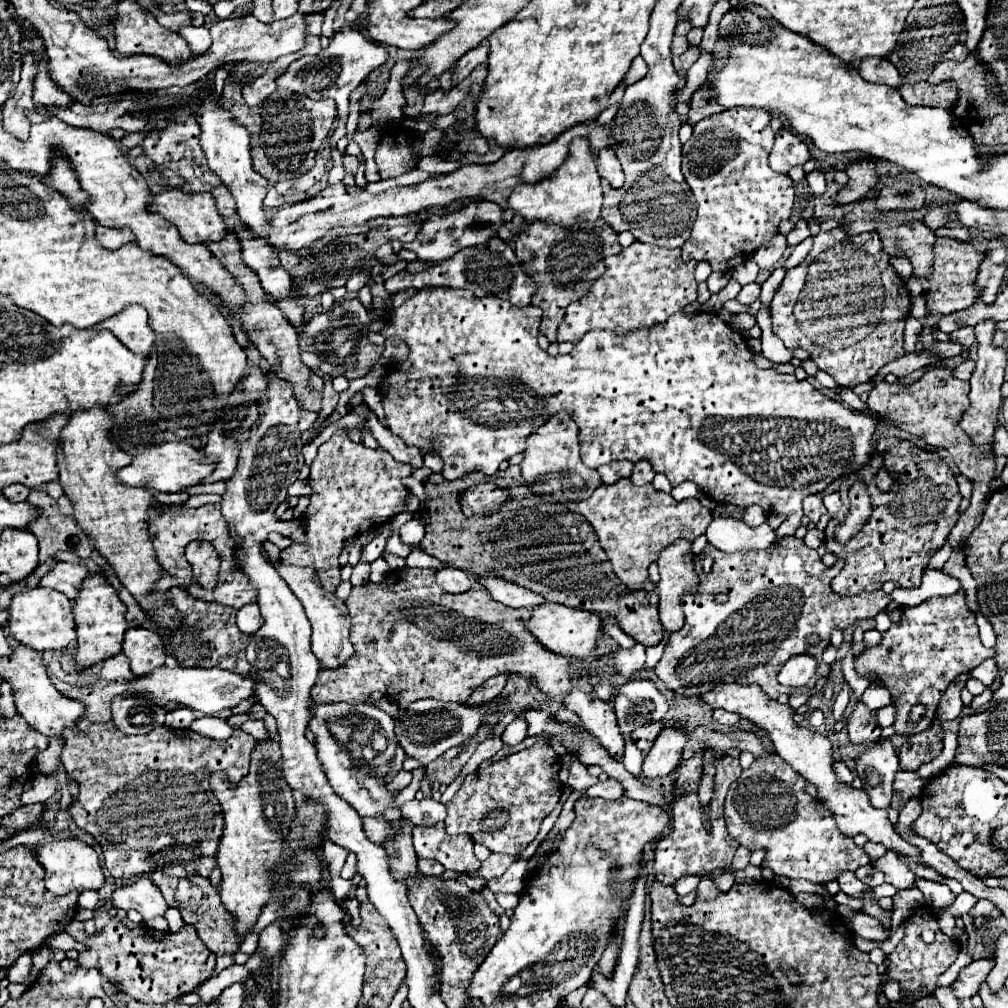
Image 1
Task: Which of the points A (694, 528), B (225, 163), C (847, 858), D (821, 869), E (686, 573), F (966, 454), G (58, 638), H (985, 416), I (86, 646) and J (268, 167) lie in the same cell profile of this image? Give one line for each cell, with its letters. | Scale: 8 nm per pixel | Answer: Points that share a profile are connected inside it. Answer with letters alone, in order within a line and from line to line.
A
B
C D
E
F
G
H
I
J

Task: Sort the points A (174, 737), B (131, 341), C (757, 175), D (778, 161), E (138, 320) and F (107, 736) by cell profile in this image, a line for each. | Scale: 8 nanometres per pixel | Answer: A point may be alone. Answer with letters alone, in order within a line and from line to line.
A F
B E
C
D

